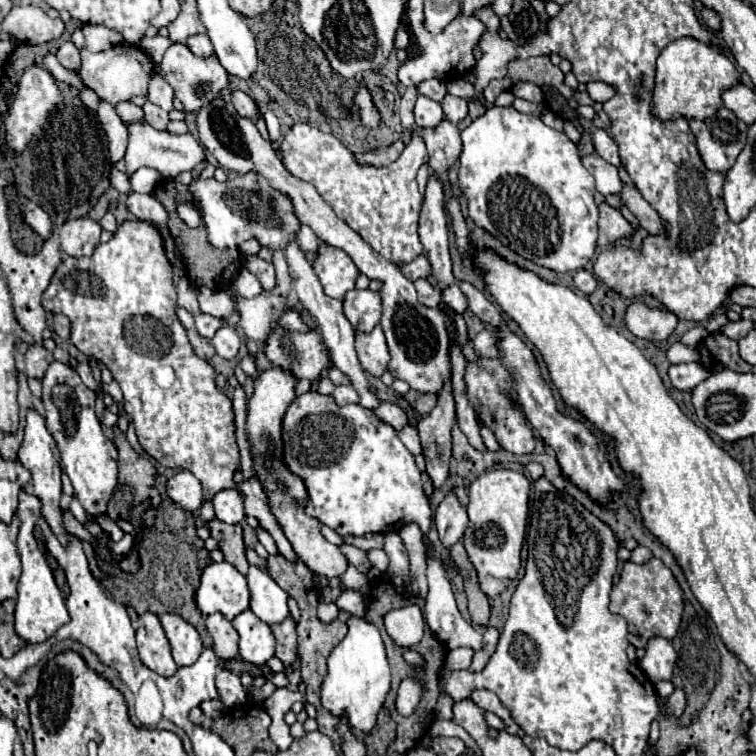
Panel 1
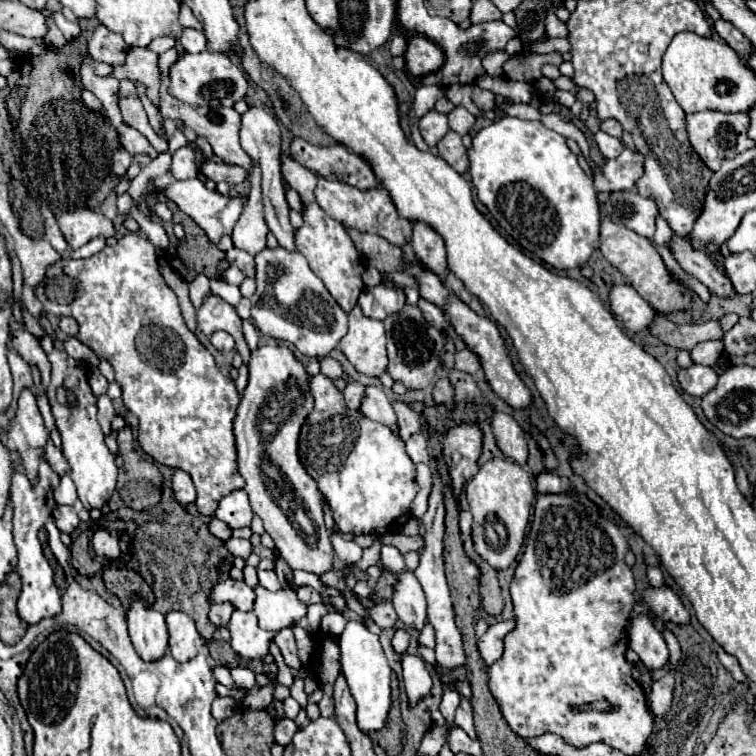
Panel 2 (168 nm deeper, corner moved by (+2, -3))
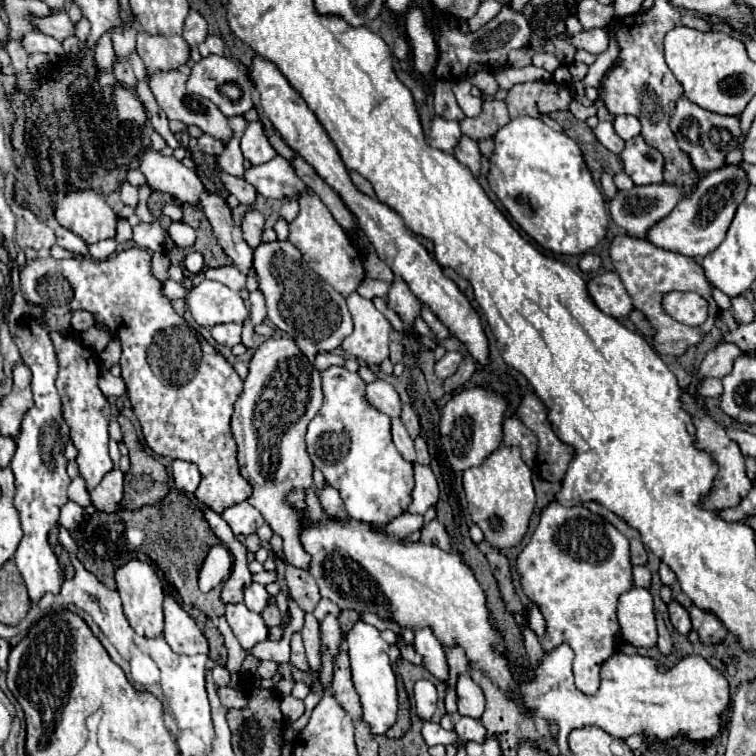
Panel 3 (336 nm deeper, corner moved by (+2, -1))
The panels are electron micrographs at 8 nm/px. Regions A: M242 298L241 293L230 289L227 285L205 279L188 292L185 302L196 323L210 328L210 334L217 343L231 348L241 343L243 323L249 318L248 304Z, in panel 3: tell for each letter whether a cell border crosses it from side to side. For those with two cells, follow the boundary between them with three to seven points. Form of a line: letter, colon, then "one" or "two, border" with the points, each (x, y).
A: two, border (242, 324), (237, 322), (220, 322), (210, 328)

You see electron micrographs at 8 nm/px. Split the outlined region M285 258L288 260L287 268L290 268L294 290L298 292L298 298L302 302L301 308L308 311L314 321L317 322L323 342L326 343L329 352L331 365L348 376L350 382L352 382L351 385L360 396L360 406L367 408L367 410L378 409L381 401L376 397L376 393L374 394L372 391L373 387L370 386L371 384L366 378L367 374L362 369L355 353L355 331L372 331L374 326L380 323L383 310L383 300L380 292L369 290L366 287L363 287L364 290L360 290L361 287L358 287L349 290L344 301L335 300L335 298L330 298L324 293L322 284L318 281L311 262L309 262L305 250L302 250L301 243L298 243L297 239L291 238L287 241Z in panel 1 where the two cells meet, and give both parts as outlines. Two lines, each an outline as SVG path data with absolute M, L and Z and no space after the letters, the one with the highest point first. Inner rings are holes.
M289 239L287 241L285 258L288 260L287 268L290 268L290 276L292 276L292 284L294 284L294 290L298 292L298 298L302 302L301 308L305 309L312 315L314 321L317 322L319 331L323 338L323 342L326 343L329 357L331 359L331 365L336 367L342 373L344 373L352 382L352 386L356 393L360 396L359 404L367 410L378 409L381 404L376 393L374 394L373 387L370 386L367 374L362 369L360 361L355 353L355 328L352 327L352 323L344 315L343 301L330 298L324 293L322 284L318 281L318 278L306 256L305 250L302 250L301 243L297 242L297 239Z
M363 287L349 290L343 301L346 318L352 323L355 331L372 331L380 323L383 300L380 292Z

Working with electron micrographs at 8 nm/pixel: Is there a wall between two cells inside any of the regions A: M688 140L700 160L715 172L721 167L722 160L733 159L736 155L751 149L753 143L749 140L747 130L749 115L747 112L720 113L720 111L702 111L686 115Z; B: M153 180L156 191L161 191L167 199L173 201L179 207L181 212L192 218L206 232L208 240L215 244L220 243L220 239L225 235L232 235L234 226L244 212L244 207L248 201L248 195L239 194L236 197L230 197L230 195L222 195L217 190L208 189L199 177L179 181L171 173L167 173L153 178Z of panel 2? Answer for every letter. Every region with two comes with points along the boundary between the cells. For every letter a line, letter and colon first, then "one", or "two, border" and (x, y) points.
A: one
B: one

